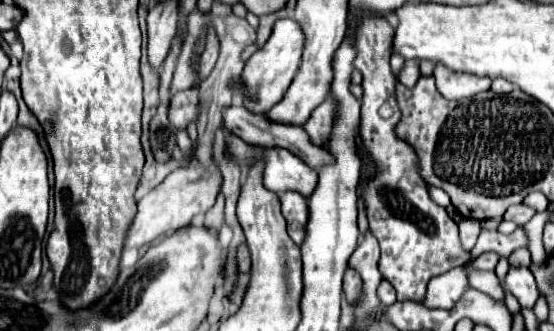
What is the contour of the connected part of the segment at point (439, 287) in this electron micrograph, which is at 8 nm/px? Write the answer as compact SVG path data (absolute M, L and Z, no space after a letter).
M455 267L429 281L423 303L433 309L451 309L467 289L467 267Z

